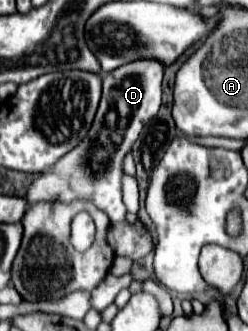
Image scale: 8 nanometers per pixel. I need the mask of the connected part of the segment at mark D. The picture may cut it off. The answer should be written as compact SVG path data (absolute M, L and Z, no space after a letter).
M130 61L130 65L122 65L110 73L102 75L102 101L96 113L96 119L92 123L90 135L70 153L66 153L48 173L42 173L28 189L28 203L36 201L72 201L72 199L90 199L98 209L106 211L112 223L124 221L126 217L126 205L122 203L122 159L124 155L132 149L134 141L138 139L142 127L146 121L150 121L158 109L160 109L160 99L162 99L162 75L164 75L164 65L160 61Z

